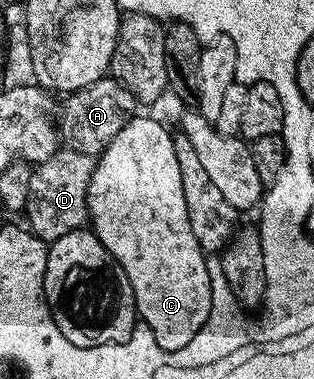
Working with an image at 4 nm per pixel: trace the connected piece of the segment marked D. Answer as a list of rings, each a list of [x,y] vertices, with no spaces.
[[[62,146],[53,157],[36,164],[30,173],[30,184],[23,210],[29,218],[28,230],[51,244],[66,233],[80,231],[88,224],[89,185],[96,167],[96,158]]]

